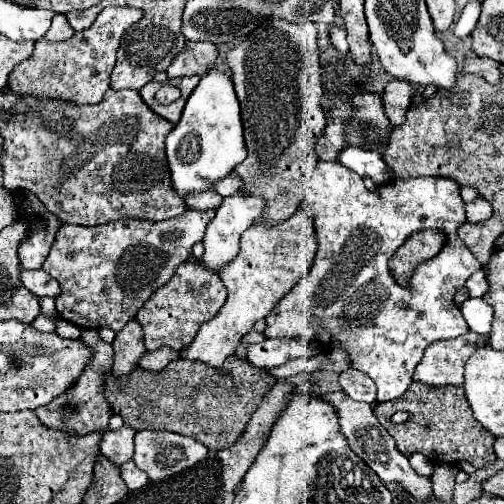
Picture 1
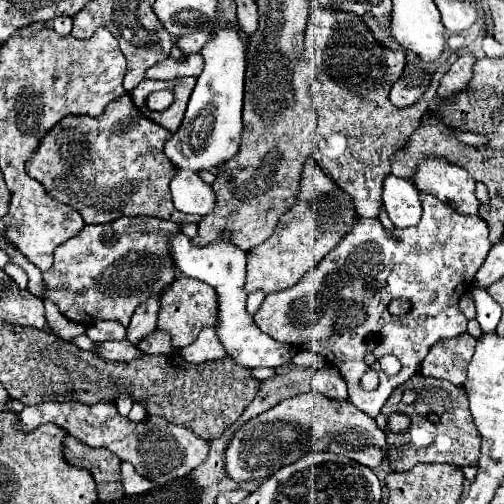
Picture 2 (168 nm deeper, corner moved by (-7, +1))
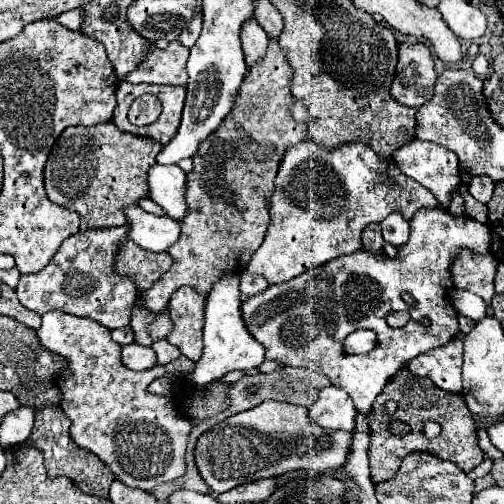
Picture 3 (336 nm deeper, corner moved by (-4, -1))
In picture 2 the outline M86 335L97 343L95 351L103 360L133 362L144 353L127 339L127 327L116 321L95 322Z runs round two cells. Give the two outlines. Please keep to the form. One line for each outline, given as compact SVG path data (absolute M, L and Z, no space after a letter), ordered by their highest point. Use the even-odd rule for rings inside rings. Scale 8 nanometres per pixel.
M116 321L95 322L87 327L86 335L96 343L127 339L127 327Z
M128 339L120 341L109 341L97 343L95 348L97 356L103 360L133 362L137 358L143 358L144 353L140 351Z

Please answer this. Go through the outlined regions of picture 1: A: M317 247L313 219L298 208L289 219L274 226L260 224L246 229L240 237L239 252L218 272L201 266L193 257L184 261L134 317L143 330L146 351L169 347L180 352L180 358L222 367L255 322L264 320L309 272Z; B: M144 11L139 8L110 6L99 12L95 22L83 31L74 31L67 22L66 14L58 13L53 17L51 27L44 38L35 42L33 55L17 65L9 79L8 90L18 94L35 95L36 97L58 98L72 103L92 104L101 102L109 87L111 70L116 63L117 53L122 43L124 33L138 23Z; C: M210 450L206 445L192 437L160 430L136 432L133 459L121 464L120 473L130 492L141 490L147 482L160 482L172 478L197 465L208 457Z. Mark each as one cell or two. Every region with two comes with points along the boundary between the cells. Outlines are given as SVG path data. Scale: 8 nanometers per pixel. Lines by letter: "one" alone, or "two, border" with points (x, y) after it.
A: two, border (218, 272), (227, 292), (226, 299), (219, 310), (196, 332), (193, 340), (179, 351)
B: two, border (75, 32), (69, 37), (57, 41), (44, 38)
C: two, border (132, 459), (141, 469), (150, 480)

